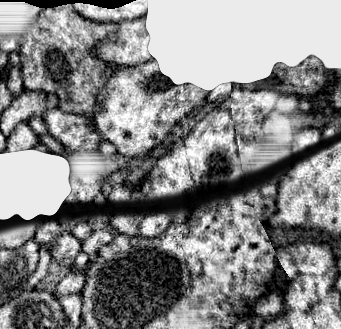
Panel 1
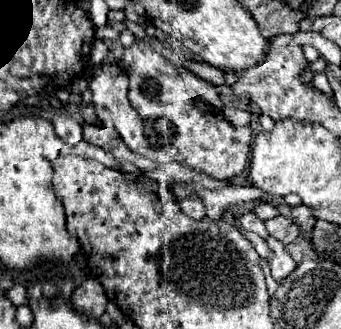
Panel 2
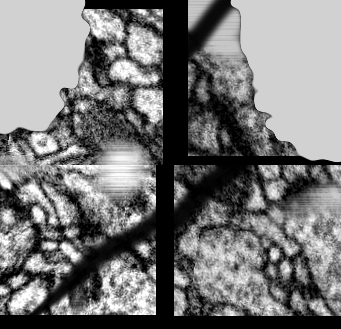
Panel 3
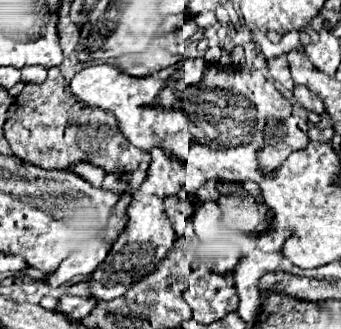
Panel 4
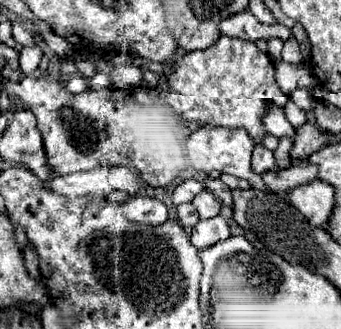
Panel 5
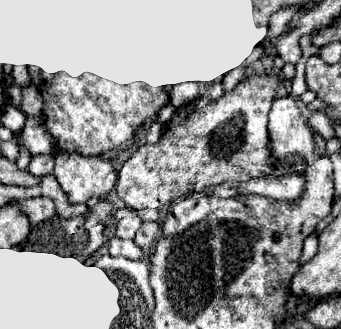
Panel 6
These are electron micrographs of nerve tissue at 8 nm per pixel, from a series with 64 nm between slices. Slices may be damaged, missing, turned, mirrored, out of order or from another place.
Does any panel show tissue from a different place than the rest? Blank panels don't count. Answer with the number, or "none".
4

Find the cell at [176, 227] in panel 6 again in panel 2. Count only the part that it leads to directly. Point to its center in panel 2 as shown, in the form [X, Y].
[193, 207]

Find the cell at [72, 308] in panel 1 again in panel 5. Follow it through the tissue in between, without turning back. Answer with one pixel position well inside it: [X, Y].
[205, 234]

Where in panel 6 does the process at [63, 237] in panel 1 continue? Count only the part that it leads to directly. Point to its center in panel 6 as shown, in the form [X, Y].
[127, 227]

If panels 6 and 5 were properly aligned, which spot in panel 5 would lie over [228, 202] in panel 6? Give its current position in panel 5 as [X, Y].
[102, 205]

